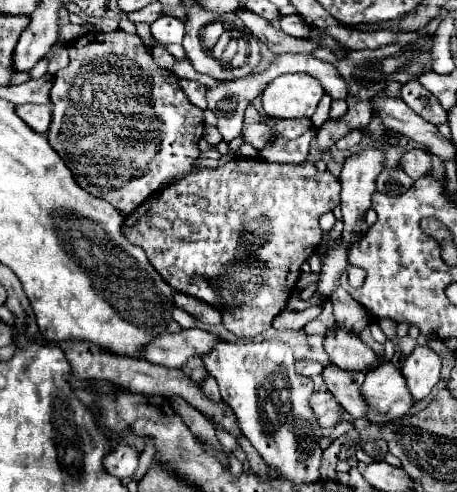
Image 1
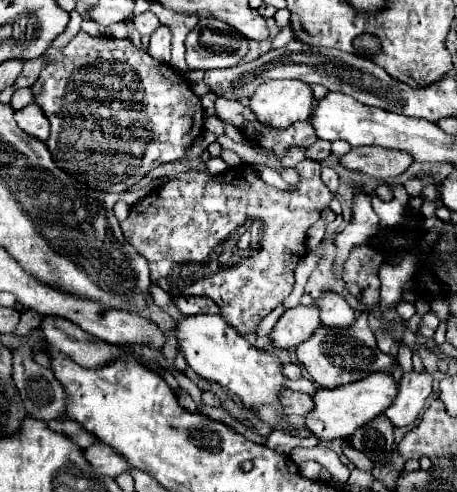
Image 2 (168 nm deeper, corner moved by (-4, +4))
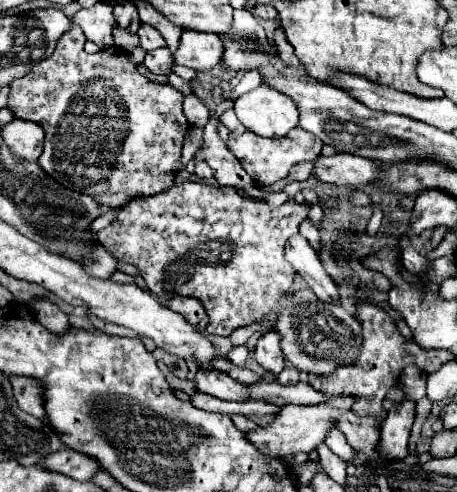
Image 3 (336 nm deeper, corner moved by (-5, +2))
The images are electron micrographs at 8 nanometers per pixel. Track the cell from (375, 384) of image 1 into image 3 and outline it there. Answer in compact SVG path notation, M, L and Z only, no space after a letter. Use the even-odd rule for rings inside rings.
M326 395L326 399L316 405L284 405L272 425L260 427L260 429L250 431L246 435L260 451L264 451L264 455L272 455L276 459L284 459L284 457L298 453L298 451L310 453L320 443L324 443L328 431L338 427L334 415L344 415L344 413L352 411L354 403L356 403L354 395Z

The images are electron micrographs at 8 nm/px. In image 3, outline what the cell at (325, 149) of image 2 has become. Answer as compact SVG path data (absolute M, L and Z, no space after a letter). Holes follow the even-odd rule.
M306 161L306 163L298 163L296 167L292 167L288 179L290 181L306 181L312 175L312 167L316 161Z

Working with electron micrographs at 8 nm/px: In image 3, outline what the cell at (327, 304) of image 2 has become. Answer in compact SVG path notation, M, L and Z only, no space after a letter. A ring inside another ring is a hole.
M298 233L294 235L292 247L286 247L286 259L292 263L294 271L308 283L308 287L316 293L322 303L340 305L340 295L336 283L324 271L318 253L310 247L310 243Z

